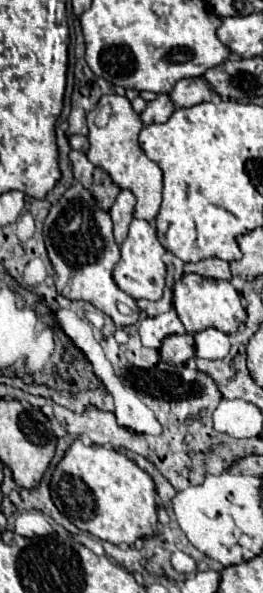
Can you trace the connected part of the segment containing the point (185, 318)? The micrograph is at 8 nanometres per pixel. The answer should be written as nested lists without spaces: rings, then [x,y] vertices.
[[[184,274],[174,284],[174,308],[188,334],[198,334],[206,328],[216,328],[226,334],[234,334],[246,320],[246,310],[242,306],[240,294],[228,280],[202,278],[198,274]]]

